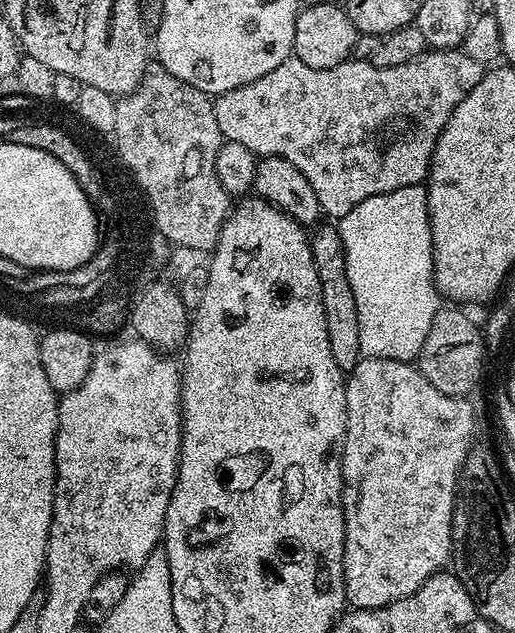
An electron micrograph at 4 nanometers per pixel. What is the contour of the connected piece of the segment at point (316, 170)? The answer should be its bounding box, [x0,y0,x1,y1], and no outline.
[213,47,482,219]

